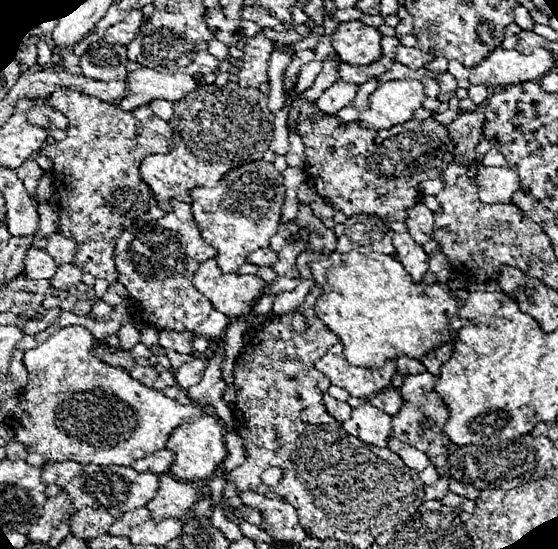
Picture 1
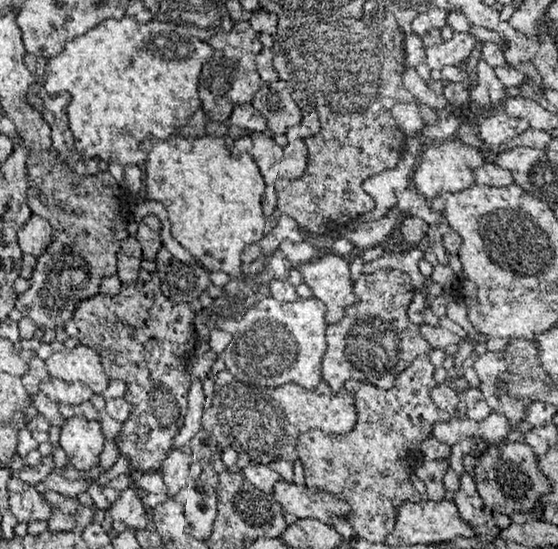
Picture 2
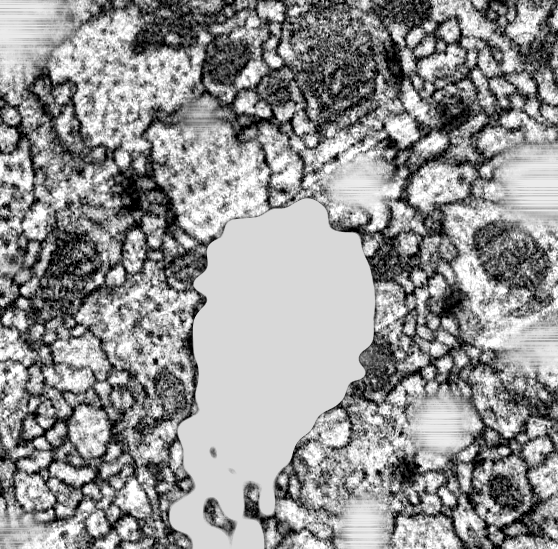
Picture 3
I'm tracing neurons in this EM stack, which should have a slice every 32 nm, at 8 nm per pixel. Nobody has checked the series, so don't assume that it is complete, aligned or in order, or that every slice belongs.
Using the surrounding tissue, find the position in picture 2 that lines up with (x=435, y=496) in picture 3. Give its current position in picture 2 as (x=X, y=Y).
(x=441, y=483)

